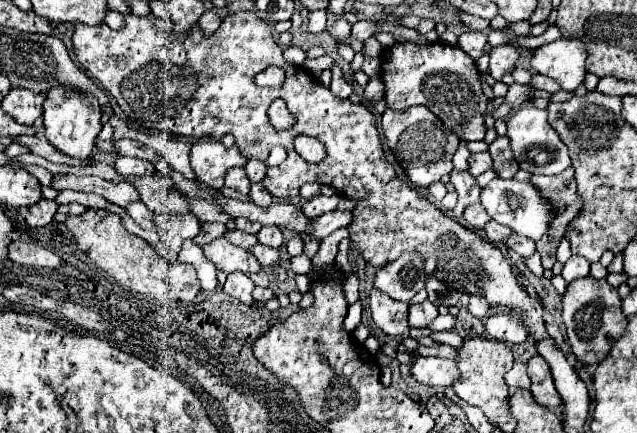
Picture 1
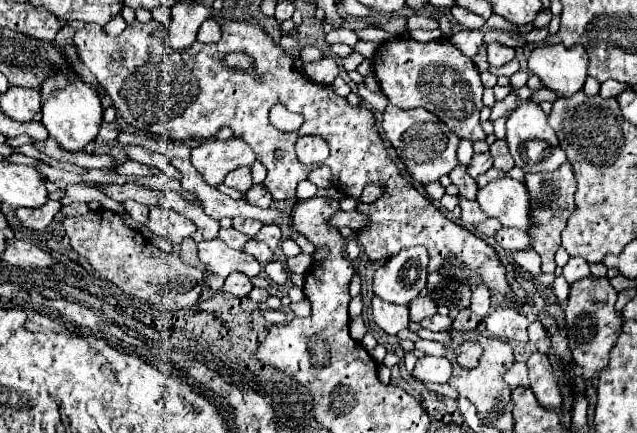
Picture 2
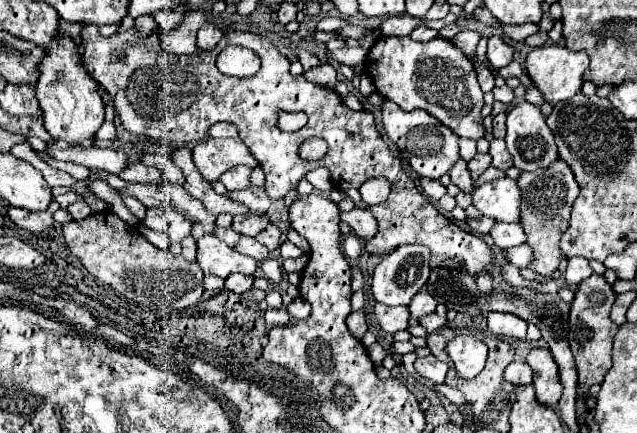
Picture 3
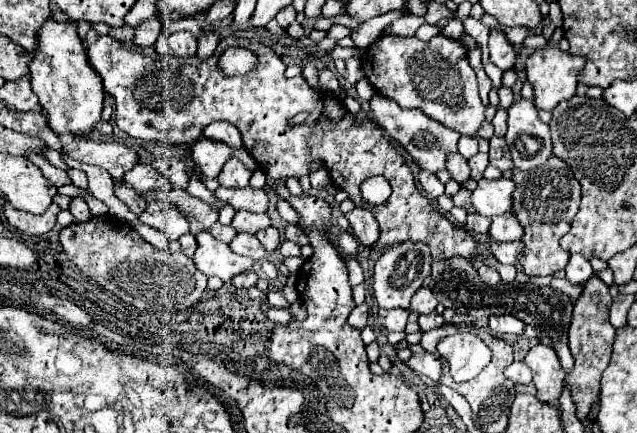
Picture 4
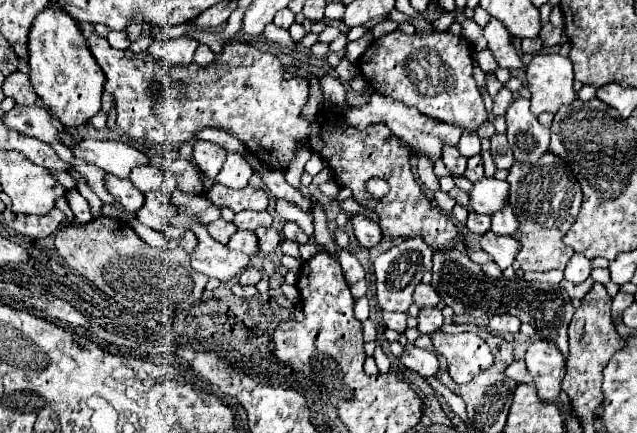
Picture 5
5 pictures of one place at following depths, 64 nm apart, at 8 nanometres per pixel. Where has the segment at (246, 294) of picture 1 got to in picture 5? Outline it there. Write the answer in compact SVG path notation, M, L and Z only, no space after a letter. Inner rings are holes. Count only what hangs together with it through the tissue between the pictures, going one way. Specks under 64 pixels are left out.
M248 268L248 270L244 270L244 272L240 274L238 282L240 282L242 286L246 286L246 284L258 284L258 280L260 280L262 276L264 276L262 270L258 270L258 268Z

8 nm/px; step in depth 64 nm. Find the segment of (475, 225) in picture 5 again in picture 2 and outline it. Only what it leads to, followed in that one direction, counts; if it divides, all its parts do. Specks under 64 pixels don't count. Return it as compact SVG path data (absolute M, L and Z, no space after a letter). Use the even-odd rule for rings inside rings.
M486 218L482 224L476 224L476 230L480 234L488 234L488 236L494 236L498 232L498 228L502 228L502 224L496 218Z

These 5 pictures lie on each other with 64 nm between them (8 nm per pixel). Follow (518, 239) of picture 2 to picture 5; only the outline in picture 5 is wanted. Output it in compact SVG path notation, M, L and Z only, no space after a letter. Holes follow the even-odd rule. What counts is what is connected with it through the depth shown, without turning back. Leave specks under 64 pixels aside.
M506 202L506 204L504 204L504 210L492 214L492 228L490 228L490 230L492 230L494 234L512 236L512 234L516 232L516 228L518 228L518 220L516 220L510 204Z

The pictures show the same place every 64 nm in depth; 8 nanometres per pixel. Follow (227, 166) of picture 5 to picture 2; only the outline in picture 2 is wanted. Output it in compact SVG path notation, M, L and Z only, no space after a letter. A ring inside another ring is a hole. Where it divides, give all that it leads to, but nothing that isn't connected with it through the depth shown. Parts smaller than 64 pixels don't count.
M236 168L232 170L226 178L224 178L224 184L230 186L230 188L236 188L240 190L242 194L246 194L252 186L252 178L250 178L250 168Z

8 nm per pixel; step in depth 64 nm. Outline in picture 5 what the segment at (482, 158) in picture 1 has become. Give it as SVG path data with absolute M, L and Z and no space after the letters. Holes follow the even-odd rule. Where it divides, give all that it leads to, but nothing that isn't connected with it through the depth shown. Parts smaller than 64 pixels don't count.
M480 154L468 158L468 166L466 166L466 170L464 170L462 176L468 178L470 182L476 182L476 180L480 180L480 178L484 176L484 166L482 166L482 158L480 158Z

